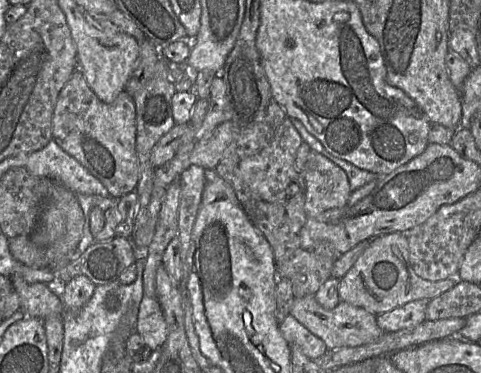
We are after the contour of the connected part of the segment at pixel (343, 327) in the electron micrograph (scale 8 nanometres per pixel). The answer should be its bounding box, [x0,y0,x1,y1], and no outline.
[290,295,384,350]

